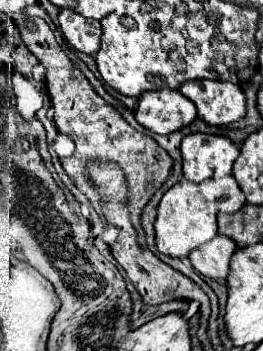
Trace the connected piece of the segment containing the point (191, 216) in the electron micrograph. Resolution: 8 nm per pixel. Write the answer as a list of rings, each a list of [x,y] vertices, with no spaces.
[[[234,177],[224,179],[208,179],[202,183],[192,183],[188,179],[178,181],[164,195],[160,205],[156,207],[156,247],[162,255],[168,257],[186,257],[196,245],[210,241],[216,235],[216,213],[228,211],[234,213],[246,203],[244,193]]]

